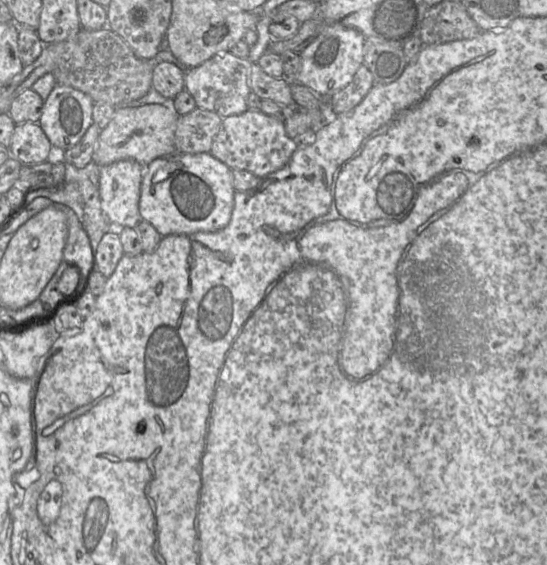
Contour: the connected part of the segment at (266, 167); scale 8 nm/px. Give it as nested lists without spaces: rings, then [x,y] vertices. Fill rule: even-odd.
[[[248,109],[242,114],[222,119],[210,153],[231,170],[246,170],[257,177],[266,177],[285,167],[296,150],[294,140],[286,134],[284,122],[264,114],[260,109]]]

